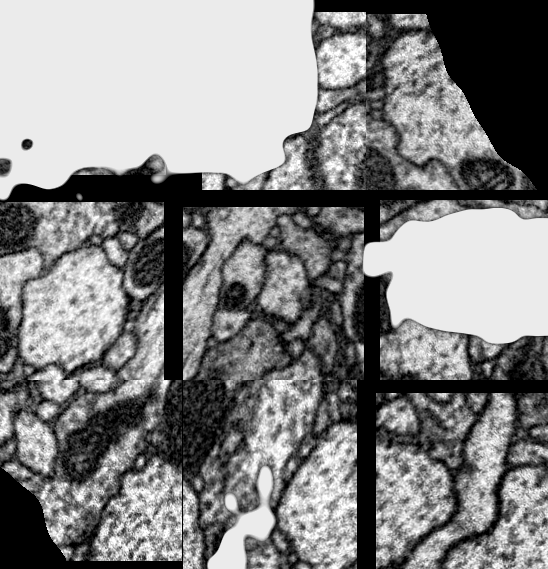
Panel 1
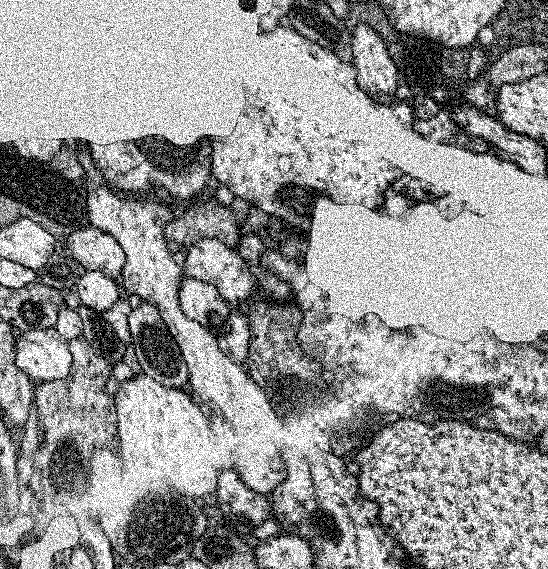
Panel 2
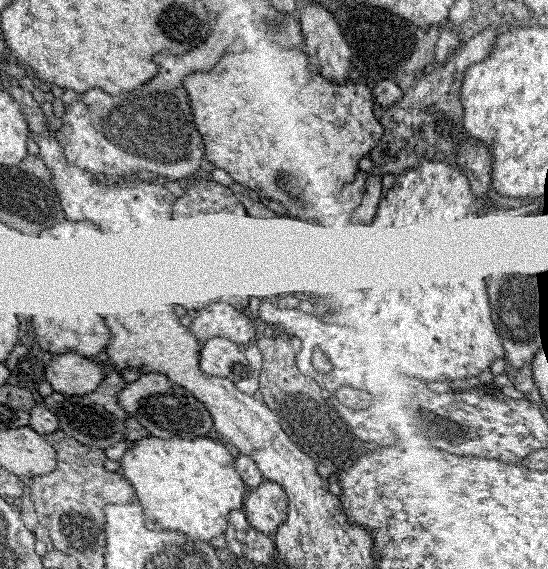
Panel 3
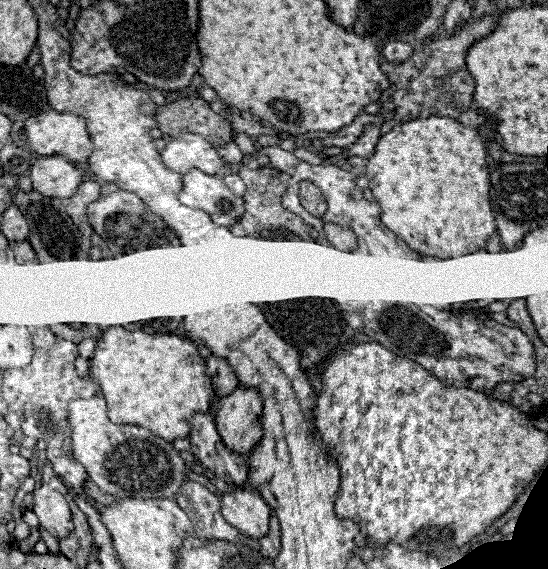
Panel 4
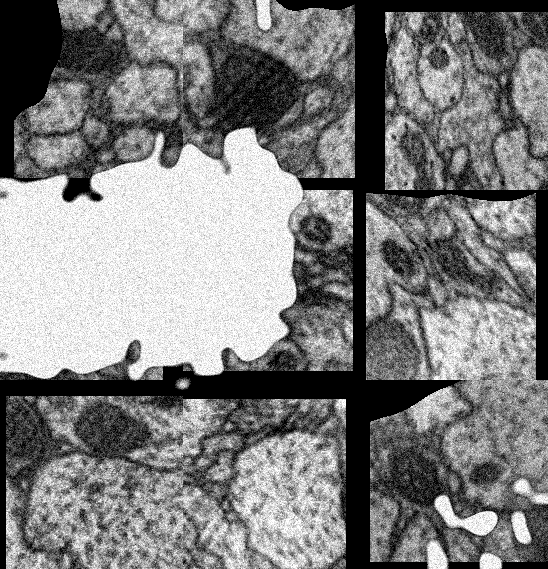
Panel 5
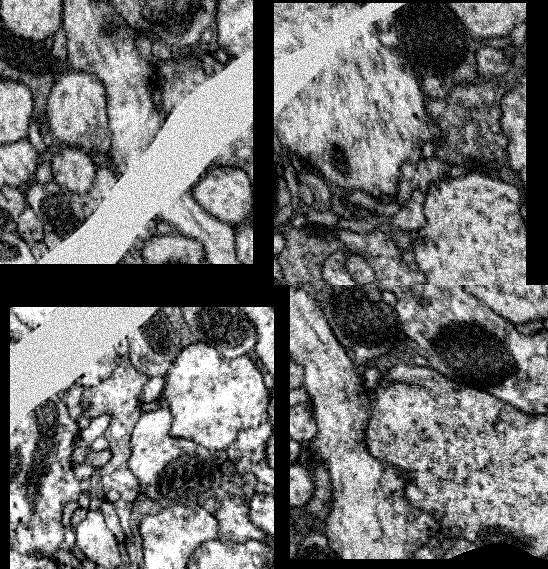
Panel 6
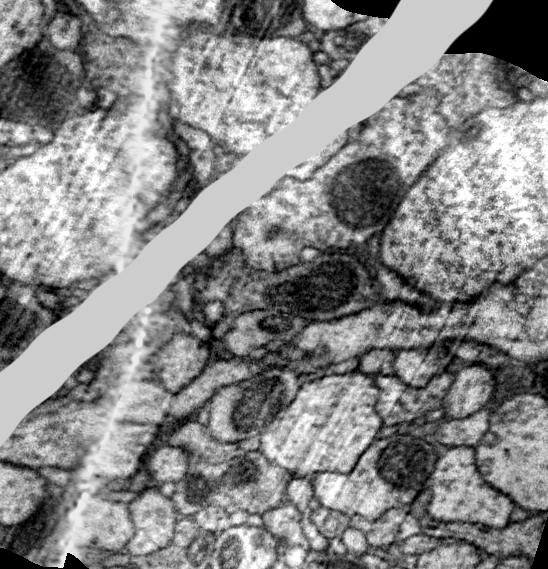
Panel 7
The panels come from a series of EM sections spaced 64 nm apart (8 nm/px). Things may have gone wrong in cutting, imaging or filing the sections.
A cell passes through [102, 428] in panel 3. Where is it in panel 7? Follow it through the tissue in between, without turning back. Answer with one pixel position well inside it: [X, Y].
[218, 472]

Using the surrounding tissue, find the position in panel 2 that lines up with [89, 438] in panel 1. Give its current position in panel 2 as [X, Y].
[315, 506]

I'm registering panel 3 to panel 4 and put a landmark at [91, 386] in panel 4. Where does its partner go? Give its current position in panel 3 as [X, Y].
[124, 491]

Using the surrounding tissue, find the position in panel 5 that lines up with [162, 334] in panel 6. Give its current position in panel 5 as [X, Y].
[495, 38]

